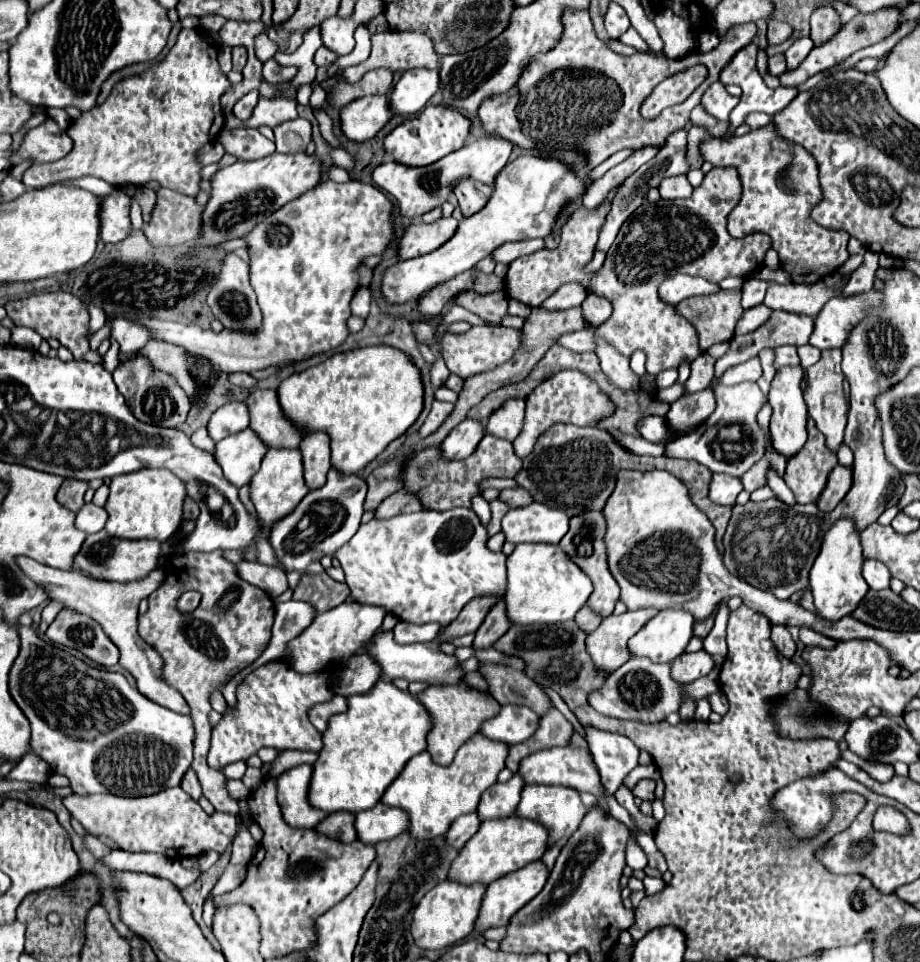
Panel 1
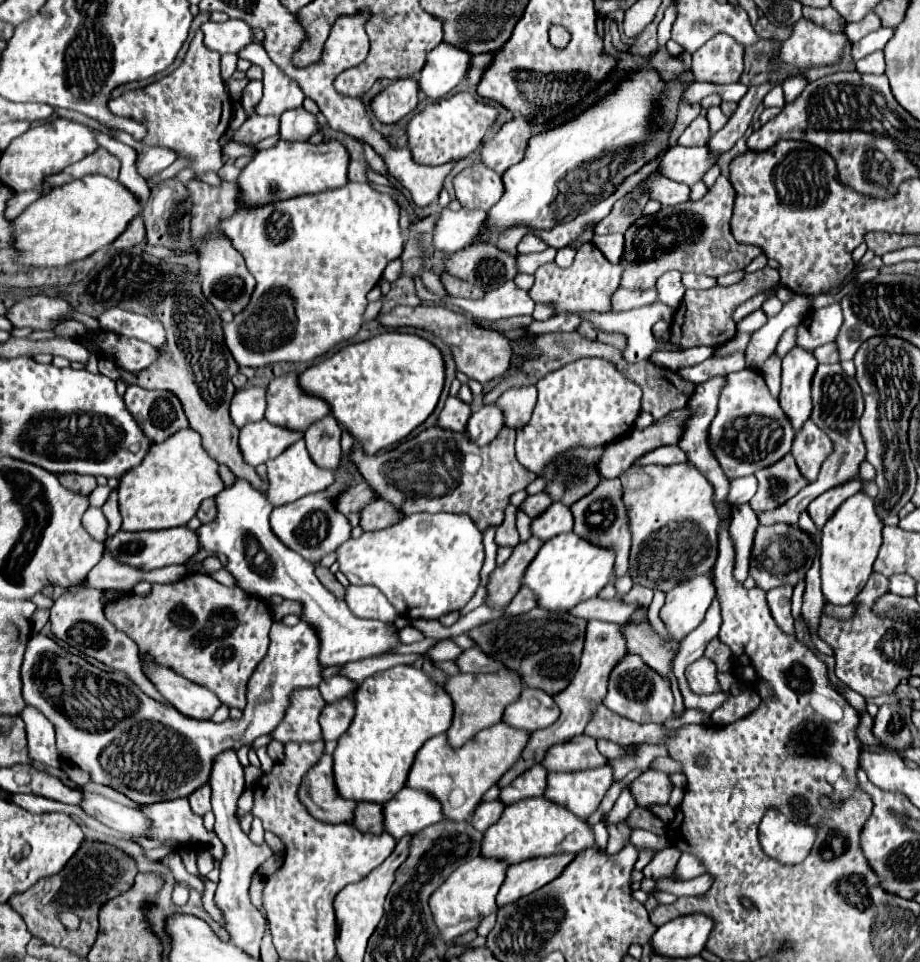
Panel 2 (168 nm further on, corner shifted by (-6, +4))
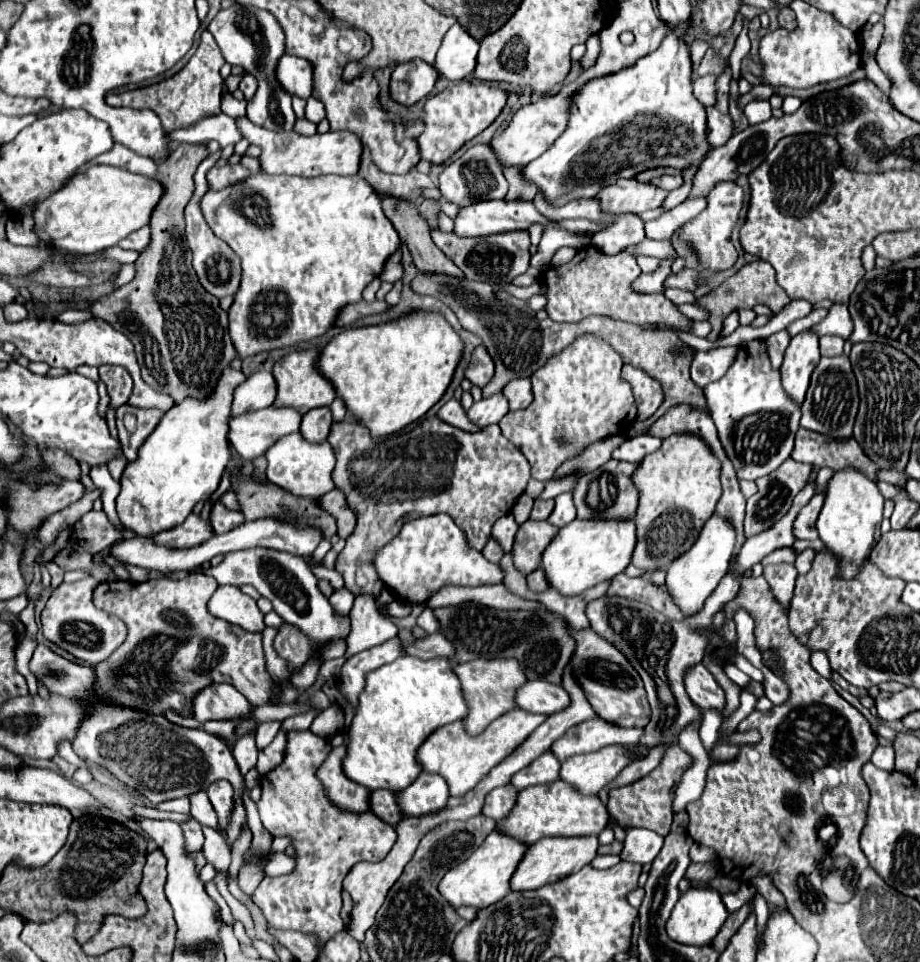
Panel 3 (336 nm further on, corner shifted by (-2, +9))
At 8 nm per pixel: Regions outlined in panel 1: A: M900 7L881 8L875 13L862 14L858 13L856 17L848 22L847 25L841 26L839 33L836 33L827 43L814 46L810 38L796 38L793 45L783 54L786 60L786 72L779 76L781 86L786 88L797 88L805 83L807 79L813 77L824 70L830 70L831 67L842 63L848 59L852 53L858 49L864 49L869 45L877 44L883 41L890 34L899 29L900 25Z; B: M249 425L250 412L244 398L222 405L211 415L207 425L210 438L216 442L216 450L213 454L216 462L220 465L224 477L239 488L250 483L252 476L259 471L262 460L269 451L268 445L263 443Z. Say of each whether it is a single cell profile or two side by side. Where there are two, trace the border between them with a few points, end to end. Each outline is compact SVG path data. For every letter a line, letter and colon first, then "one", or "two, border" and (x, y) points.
A: two, border (814, 46), (794, 70), (786, 72)
B: two, border (248, 428), (246, 427), (225, 436), (216, 442)

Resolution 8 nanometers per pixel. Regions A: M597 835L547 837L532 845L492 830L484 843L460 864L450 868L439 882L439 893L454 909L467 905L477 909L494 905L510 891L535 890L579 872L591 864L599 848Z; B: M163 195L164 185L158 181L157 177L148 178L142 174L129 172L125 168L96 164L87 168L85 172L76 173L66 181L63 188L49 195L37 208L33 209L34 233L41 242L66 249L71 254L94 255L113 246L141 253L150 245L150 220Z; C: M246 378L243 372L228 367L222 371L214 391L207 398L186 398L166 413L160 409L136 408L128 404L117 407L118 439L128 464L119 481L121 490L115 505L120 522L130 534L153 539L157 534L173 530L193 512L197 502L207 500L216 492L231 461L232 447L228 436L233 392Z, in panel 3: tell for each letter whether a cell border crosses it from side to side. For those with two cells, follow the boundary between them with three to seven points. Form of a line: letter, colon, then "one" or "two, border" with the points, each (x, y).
A: two, border (529, 845), (517, 868), (511, 875), (509, 881), (511, 890)
B: two, border (148, 226), (143, 225), (136, 229), (116, 245)
C: two, border (165, 413), (157, 421), (153, 430), (137, 450), (137, 457), (128, 463)

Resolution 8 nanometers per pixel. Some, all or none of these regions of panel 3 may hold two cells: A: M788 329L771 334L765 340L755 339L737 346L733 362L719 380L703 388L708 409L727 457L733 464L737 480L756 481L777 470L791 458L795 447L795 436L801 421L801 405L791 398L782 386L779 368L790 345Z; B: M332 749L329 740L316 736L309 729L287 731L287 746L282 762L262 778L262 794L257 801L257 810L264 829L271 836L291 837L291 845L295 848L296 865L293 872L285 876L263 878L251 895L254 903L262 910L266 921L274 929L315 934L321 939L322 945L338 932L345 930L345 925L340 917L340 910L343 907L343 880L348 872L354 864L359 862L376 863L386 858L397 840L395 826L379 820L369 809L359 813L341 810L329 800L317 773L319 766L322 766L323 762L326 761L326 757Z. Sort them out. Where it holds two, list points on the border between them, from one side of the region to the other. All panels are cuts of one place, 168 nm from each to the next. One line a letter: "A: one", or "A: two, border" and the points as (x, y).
A: two, border (765, 340), (770, 364), (778, 371)
B: one

